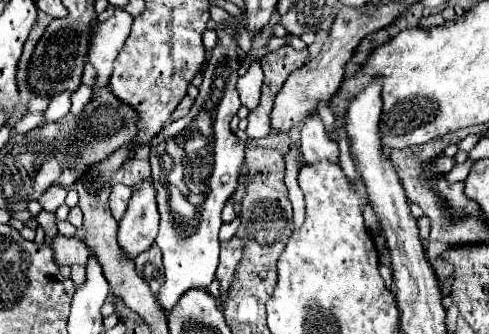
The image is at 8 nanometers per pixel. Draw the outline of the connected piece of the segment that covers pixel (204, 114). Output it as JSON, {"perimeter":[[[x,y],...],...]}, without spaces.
{"perimeter":[[[231,16],[227,22],[219,22],[217,32],[217,46],[211,50],[211,56],[207,60],[207,68],[203,72],[203,84],[199,88],[199,96],[191,108],[191,112],[179,120],[173,120],[169,126],[165,126],[159,136],[151,140],[151,180],[157,190],[157,206],[161,214],[159,234],[155,238],[155,244],[163,252],[163,266],[165,266],[165,284],[157,294],[159,304],[165,312],[169,312],[177,300],[189,290],[189,288],[207,288],[213,278],[219,264],[219,228],[221,228],[221,210],[227,202],[227,198],[237,190],[239,176],[243,168],[243,150],[245,144],[231,134],[229,122],[237,114],[241,102],[235,90],[235,84],[239,80],[239,44],[237,34],[241,32],[239,20]]]}

